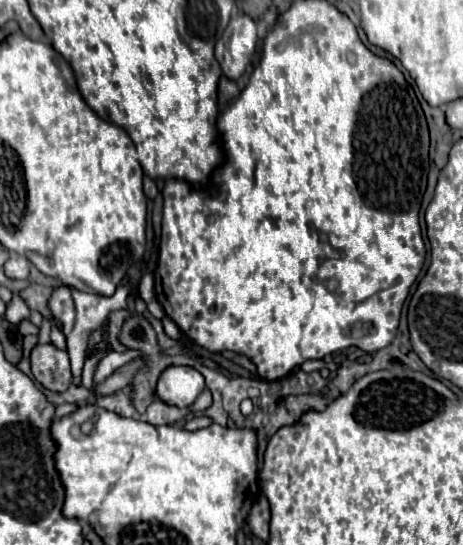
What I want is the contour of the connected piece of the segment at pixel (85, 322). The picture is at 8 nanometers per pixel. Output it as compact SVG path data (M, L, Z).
M118 286L112 296L86 294L80 290L72 290L72 298L76 304L76 324L72 332L68 334L68 356L70 356L72 376L76 386L80 386L80 378L82 378L88 334L102 324L102 320L110 314L110 310L126 308L128 292L130 292L128 286Z

